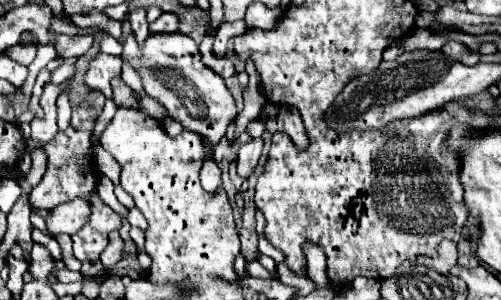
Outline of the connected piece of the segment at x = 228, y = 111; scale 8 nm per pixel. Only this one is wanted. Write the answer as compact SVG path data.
M176 32L150 34L146 44L138 46L134 34L130 34L122 46L124 52L120 58L134 66L134 70L142 78L144 90L150 96L156 96L166 106L170 118L180 122L184 130L200 134L208 154L214 154L214 148L226 136L228 124L238 116L238 110L232 94L224 86L224 80L202 64L196 42L186 34Z

